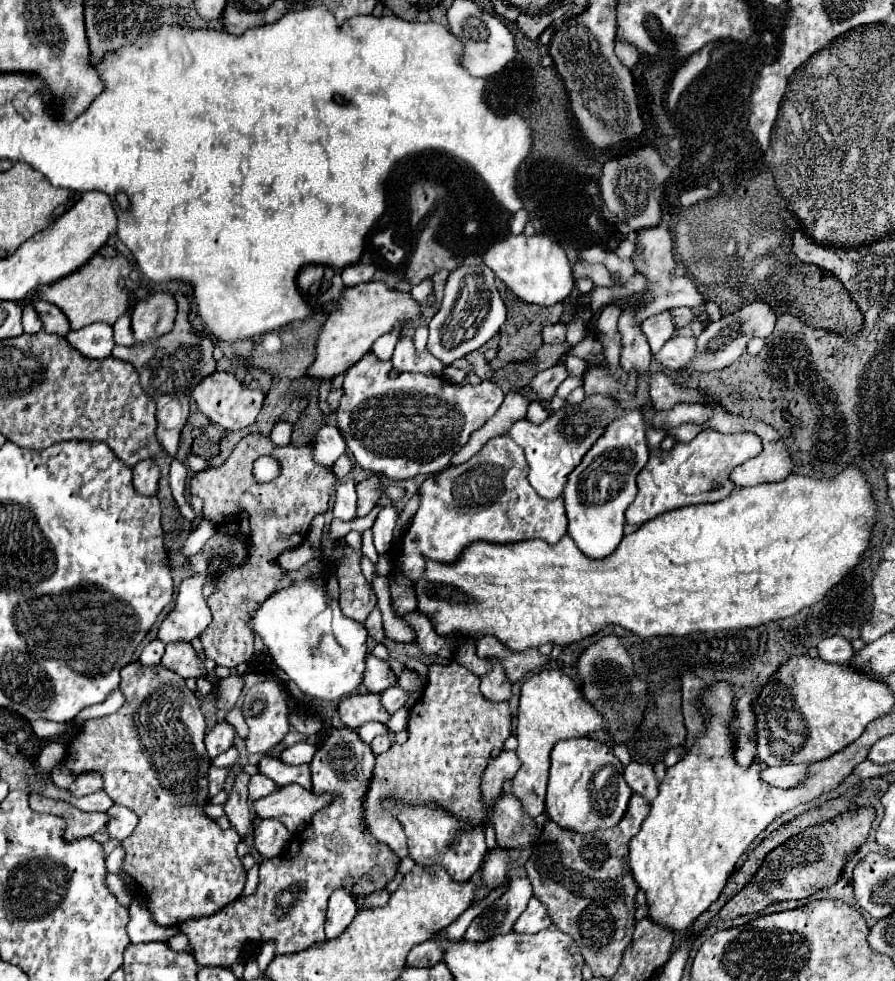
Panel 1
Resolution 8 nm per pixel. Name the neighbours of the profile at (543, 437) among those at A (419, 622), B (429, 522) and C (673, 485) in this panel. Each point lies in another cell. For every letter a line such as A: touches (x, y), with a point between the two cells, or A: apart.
A: apart
B: touches (528, 471)
C: apart

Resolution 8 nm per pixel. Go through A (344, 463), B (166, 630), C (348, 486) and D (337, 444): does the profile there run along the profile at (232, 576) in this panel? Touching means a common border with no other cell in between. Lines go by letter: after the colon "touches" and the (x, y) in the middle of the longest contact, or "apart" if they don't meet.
A: touches (334, 474)
B: touches (210, 617)
C: touches (333, 489)
D: touches (314, 460)

